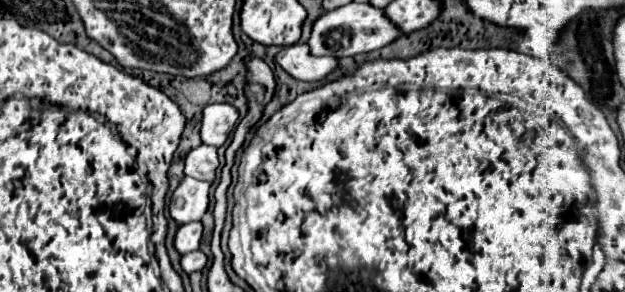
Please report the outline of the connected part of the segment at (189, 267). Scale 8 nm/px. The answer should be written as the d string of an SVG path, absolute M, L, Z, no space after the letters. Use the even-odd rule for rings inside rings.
M195 250L195 252L189 252L189 254L181 256L181 268L187 274L201 270L205 266L205 262L207 262L207 256L201 250Z

